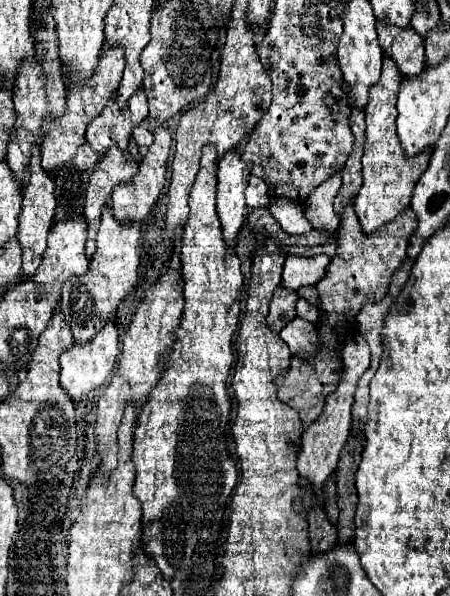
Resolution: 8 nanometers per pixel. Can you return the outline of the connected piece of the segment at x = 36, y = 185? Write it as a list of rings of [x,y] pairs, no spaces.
[[[39,146],[31,148],[31,166],[29,166],[29,182],[23,188],[23,204],[21,204],[21,214],[19,214],[19,232],[17,238],[23,248],[23,276],[29,278],[37,266],[41,264],[41,256],[45,252],[45,242],[49,234],[49,226],[53,222],[53,212],[55,212],[55,182],[51,174],[47,174],[41,166],[41,154]]]

